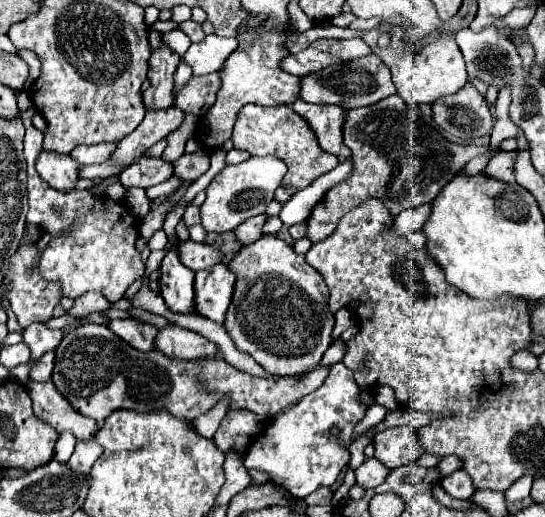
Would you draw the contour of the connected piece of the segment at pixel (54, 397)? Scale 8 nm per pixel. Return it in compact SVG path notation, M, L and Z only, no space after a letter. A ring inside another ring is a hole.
M31 380L27 384L29 396L33 400L33 410L39 420L51 424L57 428L57 432L71 430L77 440L91 440L95 434L95 420L81 416L71 408L69 400L63 398L63 394L55 388L53 380L47 382L35 382Z

